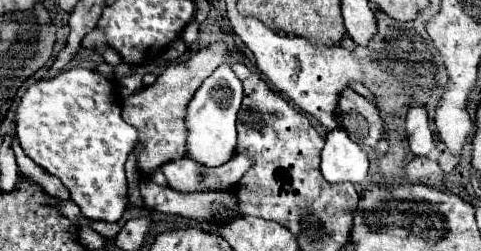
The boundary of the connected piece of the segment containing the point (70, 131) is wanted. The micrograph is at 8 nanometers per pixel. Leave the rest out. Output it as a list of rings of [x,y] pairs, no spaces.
[[[72,68],[52,80],[34,82],[16,110],[16,134],[24,152],[62,180],[92,222],[118,222],[128,204],[124,164],[136,146],[138,130],[122,120],[114,84],[96,70]]]

